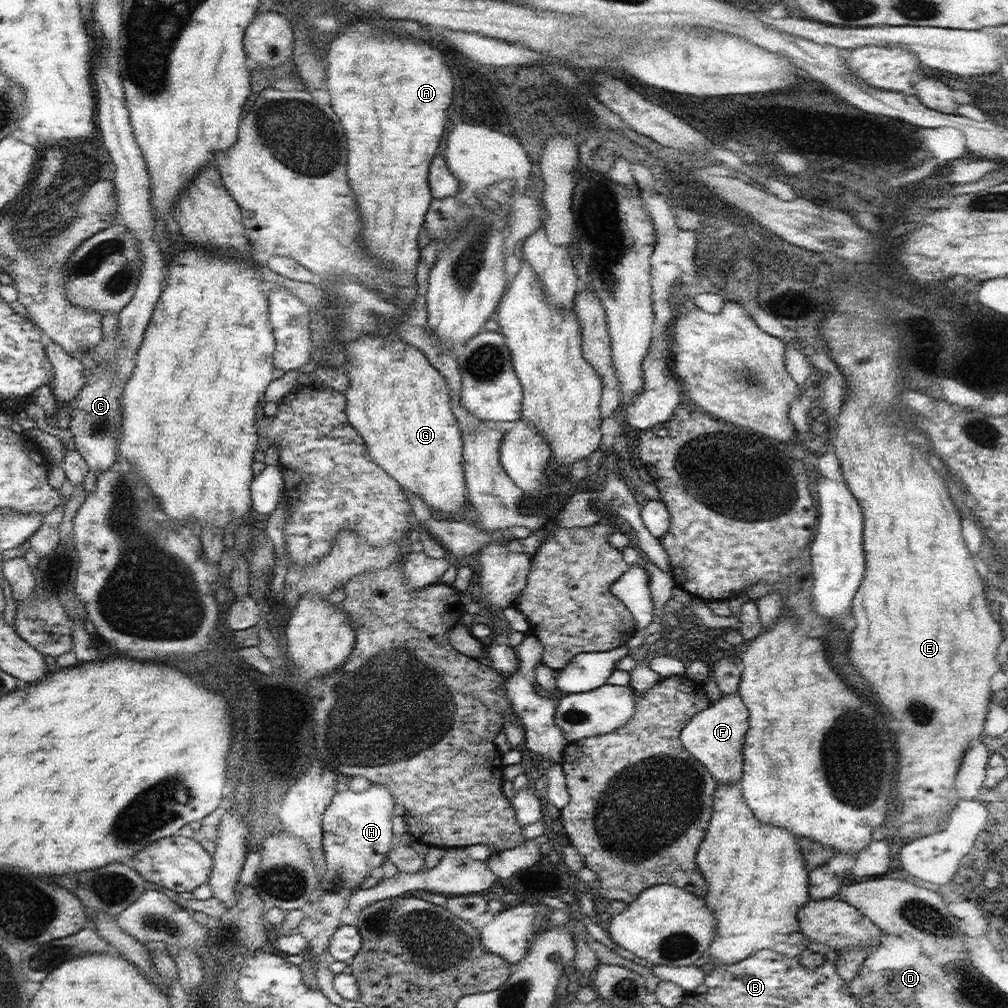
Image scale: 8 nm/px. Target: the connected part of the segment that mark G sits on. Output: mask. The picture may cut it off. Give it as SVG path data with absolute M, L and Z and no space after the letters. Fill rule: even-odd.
M367 334L368 338L360 338L358 342L354 340L352 344L348 344L346 350L348 352L346 358L348 362L344 365L346 375L350 378L350 385L348 389L344 391L347 398L346 414L350 424L358 431L358 434L364 439L370 456L373 461L385 470L397 483L406 490L414 492L416 496L420 496L428 506L432 506L435 509L442 510L452 516L456 512L462 512L464 502L466 502L466 481L465 470L463 467L463 435L459 429L457 418L454 416L451 407L451 398L449 393L449 386L445 376L439 373L439 370L428 361L427 356L420 352L415 346L402 342L398 336L379 336L379 334Z

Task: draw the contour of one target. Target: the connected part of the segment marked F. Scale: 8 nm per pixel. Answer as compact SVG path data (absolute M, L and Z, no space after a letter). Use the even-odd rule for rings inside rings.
M738 692L724 694L706 710L695 714L681 730L683 747L699 760L714 777L718 785L741 782L743 776L743 746L749 729L749 712Z

